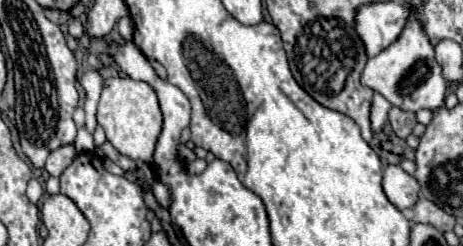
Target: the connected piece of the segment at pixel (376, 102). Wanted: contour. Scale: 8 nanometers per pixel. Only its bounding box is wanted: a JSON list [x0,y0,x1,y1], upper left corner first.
[371,93,391,133]

